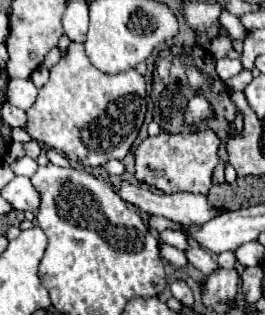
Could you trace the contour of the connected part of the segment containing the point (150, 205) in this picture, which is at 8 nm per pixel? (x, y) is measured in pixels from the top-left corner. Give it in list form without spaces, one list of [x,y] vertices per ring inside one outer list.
[[[120,185],[120,197],[146,213],[162,215],[176,223],[206,223],[218,215],[216,207],[208,203],[208,195],[194,195],[194,193],[154,193],[148,191],[144,185]]]

